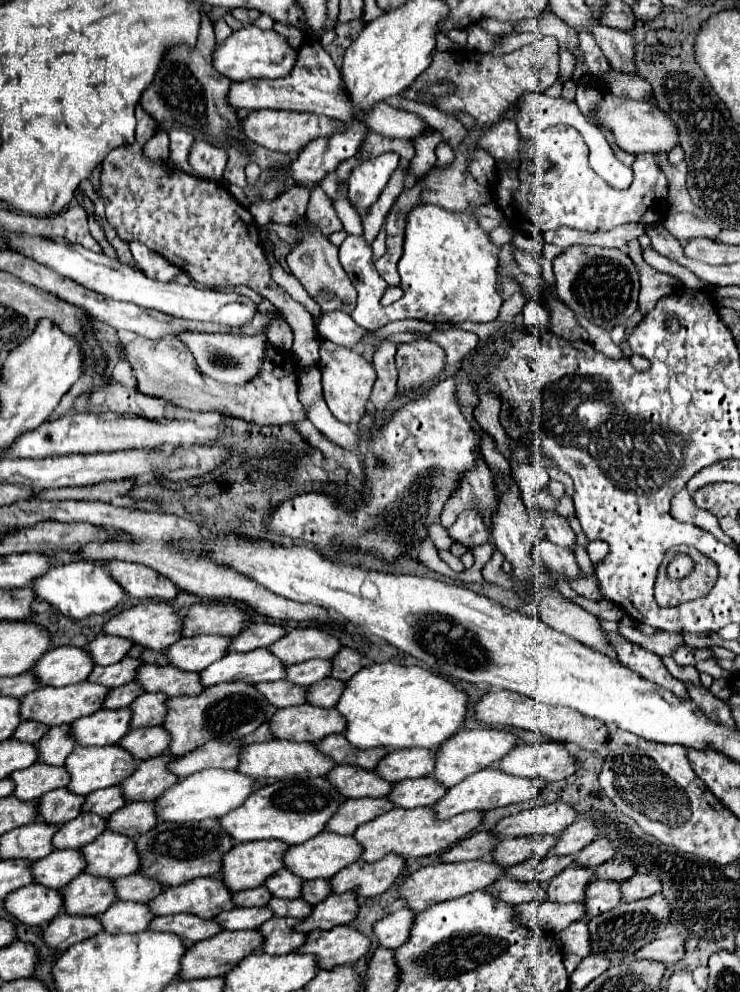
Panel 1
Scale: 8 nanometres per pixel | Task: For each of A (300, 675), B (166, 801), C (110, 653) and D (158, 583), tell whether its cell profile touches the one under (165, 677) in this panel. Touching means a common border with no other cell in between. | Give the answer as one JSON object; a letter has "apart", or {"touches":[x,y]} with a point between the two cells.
{"A":"apart","B":"apart","C":"apart","D":"apart"}

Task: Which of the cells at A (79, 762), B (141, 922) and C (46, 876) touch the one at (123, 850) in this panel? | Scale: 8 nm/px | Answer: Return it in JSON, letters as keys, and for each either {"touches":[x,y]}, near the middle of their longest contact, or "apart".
{"A":"apart","B":"apart","C":{"touches":[84,858]}}

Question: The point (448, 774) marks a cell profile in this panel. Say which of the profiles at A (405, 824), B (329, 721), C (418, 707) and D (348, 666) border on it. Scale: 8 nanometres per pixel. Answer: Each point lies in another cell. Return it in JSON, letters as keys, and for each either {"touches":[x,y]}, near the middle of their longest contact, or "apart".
{"A":"apart","B":"apart","C":{"touches":[450,737]},"D":"apart"}

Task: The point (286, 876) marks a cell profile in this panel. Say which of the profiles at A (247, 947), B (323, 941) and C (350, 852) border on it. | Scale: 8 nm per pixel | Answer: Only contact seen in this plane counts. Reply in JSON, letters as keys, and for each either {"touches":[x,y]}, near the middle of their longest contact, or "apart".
{"A":"apart","B":"apart","C":{"touches":[295,873]}}

